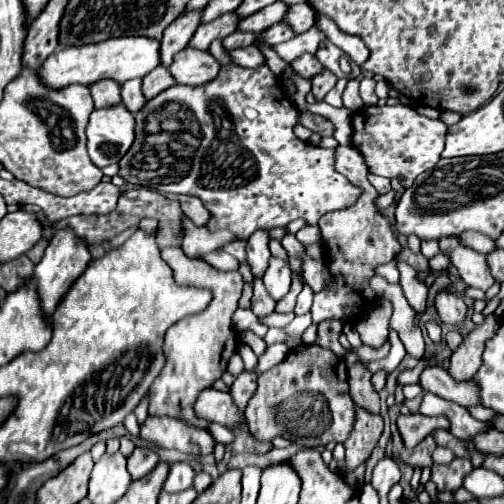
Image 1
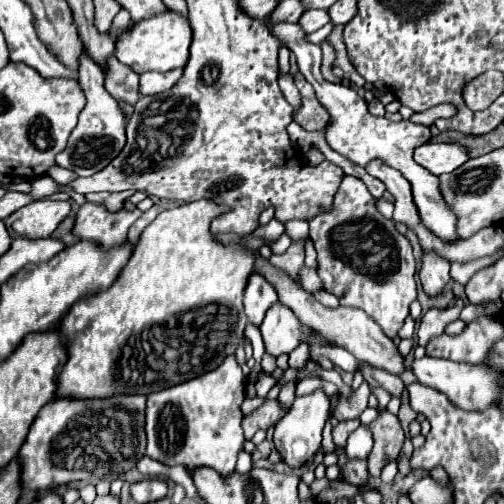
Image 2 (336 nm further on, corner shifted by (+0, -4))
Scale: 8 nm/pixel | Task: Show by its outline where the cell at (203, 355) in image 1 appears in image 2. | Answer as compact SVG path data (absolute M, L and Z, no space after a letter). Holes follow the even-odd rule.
M228 356L222 360L218 368L212 372L206 372L194 380L188 380L180 386L172 386L160 392L154 392L148 396L146 404L146 434L148 434L148 446L146 456L164 462L164 464L182 464L190 472L196 466L210 466L216 468L222 476L228 476L234 470L236 456L242 450L244 432L242 432L242 412L240 404L244 400L246 390L246 376L242 368L236 362L236 356Z

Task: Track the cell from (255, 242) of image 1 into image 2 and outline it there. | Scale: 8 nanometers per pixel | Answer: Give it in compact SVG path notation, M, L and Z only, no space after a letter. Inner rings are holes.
M252 272L248 284L244 288L244 312L250 322L260 324L264 320L266 310L278 300L276 290L268 280L264 280L258 272Z

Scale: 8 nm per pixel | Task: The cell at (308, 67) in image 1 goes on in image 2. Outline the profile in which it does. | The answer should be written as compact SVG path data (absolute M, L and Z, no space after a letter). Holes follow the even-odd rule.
M300 74L294 78L294 82L302 96L302 110L294 112L294 120L298 124L302 124L304 130L324 130L330 116L324 110L324 106L316 100L312 84L308 84L308 80L304 80L304 76L300 76Z

